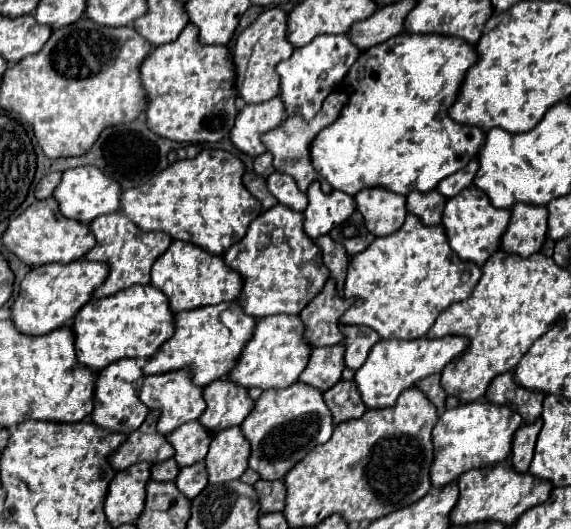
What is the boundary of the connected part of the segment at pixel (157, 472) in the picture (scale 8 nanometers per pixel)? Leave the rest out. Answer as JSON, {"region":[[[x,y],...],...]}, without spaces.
{"region":[[[168,458],[166,462],[154,464],[150,472],[152,472],[152,480],[168,482],[168,480],[174,480],[178,476],[178,464],[174,462],[174,458]]]}

